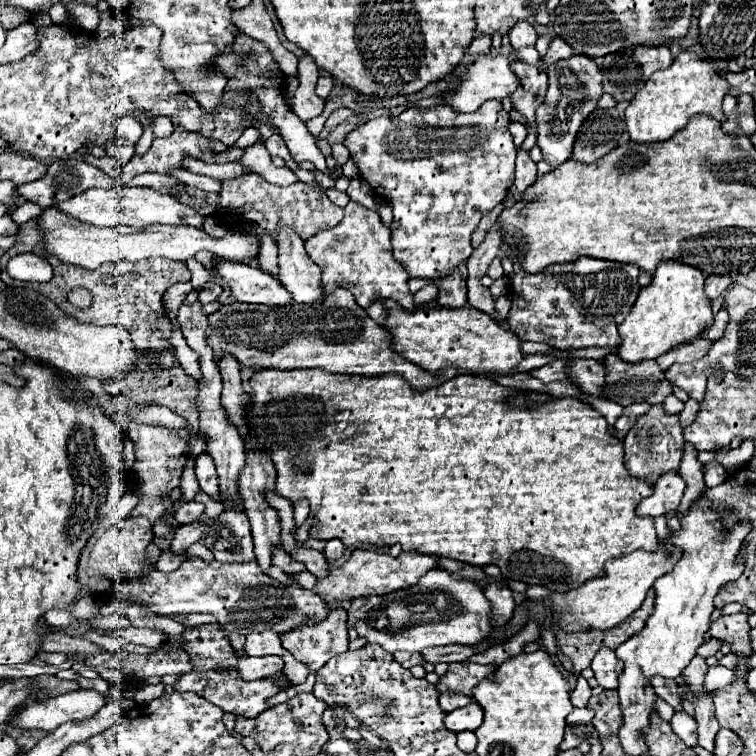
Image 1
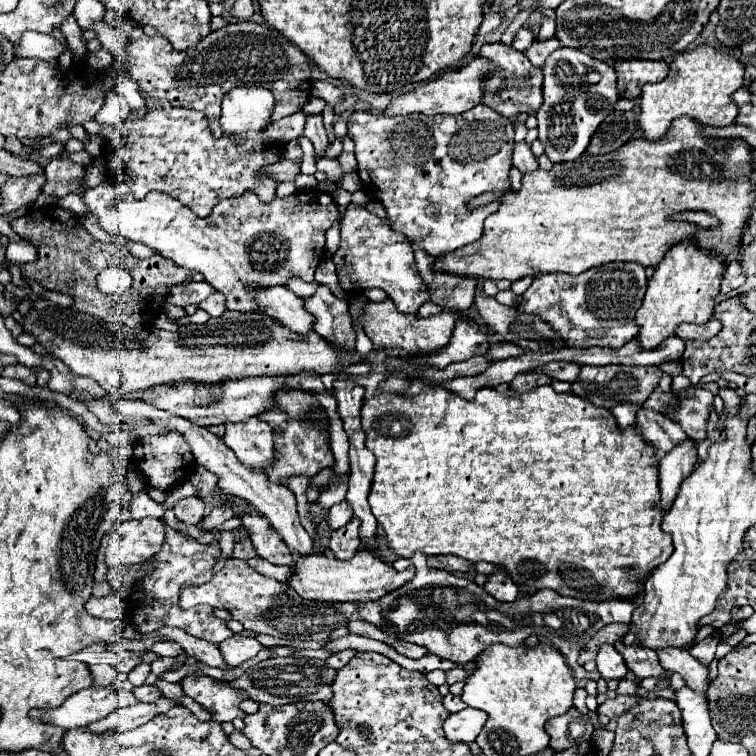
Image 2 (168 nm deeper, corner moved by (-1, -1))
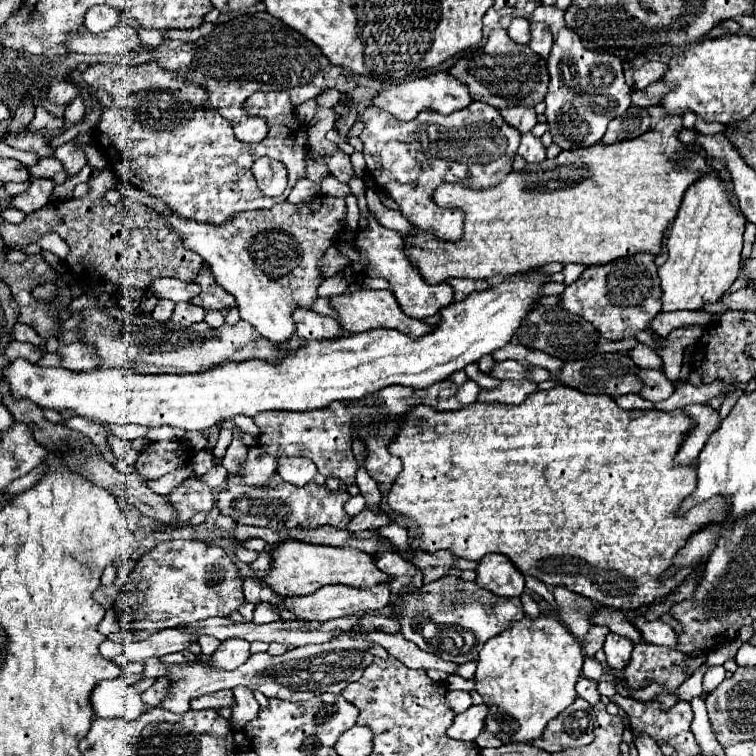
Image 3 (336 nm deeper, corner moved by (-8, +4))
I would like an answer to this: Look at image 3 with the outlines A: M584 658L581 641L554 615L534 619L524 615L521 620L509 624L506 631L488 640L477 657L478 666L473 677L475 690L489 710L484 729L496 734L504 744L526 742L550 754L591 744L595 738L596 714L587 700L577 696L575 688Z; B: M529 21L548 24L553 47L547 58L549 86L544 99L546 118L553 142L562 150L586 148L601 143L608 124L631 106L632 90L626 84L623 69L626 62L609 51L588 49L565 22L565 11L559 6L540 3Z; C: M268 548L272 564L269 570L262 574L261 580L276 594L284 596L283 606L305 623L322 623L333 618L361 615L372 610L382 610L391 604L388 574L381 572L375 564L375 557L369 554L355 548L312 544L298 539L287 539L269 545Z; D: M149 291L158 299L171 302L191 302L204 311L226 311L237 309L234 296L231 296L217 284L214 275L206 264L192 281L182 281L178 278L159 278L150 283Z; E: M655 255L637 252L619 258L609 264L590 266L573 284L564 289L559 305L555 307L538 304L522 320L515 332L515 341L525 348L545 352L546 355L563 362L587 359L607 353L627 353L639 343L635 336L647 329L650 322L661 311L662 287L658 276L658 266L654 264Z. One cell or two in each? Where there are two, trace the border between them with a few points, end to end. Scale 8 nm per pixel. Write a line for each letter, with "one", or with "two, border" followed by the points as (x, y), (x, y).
A: two, border (577, 696), (543, 728), (539, 737), (529, 742)
B: one
C: two, border (387, 583), (378, 583), (372, 587), (329, 583), (307, 595), (285, 598)
D: two, border (190, 281), (193, 281), (200, 288), (191, 301)
E: two, border (559, 306), (572, 313), (581, 315), (608, 339), (619, 340), (627, 335), (634, 336)

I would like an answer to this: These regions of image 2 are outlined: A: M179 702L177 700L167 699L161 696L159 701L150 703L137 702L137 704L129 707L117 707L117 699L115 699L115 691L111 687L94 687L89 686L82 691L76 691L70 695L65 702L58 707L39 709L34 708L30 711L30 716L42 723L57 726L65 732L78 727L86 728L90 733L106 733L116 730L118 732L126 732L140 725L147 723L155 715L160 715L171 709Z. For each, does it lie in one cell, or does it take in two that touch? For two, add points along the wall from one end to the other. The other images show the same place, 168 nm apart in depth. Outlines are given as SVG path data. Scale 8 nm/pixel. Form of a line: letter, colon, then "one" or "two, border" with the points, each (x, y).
A: two, border (117, 707), (103, 718), (91, 722), (86, 727)

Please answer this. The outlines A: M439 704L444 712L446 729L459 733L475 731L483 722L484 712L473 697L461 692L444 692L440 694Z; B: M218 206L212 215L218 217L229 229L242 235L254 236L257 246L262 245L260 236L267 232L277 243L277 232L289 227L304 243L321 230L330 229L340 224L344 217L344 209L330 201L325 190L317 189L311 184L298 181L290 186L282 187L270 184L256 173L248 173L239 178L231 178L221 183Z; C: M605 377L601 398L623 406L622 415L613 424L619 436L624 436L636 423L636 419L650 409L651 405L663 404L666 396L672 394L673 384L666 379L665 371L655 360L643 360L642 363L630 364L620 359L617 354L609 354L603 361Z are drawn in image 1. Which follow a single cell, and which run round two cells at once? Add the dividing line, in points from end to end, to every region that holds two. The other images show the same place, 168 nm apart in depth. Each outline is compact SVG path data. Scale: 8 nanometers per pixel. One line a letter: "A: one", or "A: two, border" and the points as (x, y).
A: two, border (474, 701), (460, 707), (447, 713)
B: one
C: two, border (651, 404), (646, 401), (639, 401), (623, 407)

